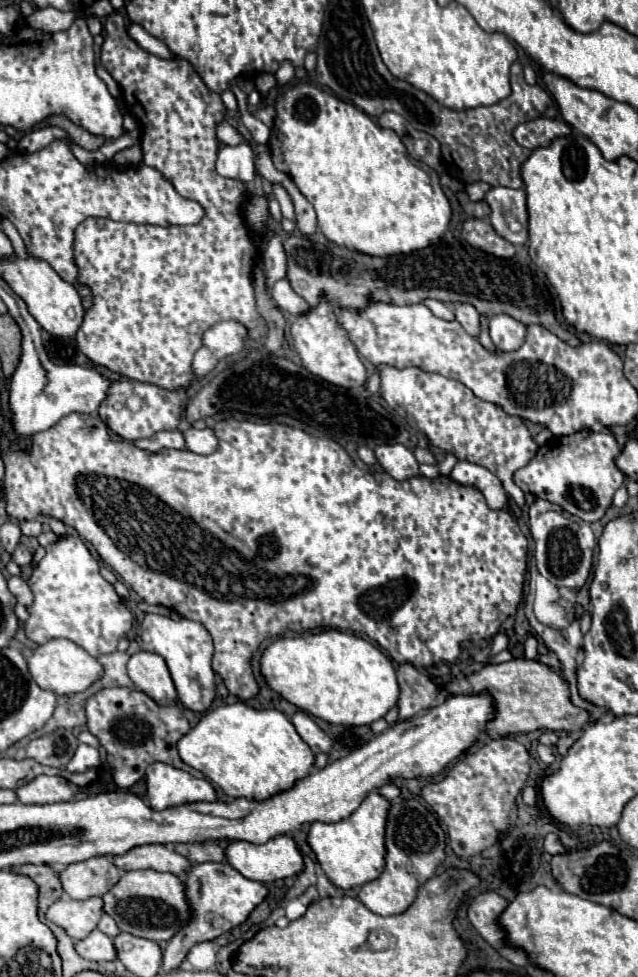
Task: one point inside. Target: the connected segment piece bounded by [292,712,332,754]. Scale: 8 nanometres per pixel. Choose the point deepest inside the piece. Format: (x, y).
(309, 732)

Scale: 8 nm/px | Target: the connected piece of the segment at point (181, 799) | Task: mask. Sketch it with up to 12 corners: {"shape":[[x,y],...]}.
{"shape":[[156,762],[146,768],[152,810],[214,802],[208,780]]}

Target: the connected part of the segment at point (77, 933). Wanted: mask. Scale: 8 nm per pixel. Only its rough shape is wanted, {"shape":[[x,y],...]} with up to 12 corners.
{"shape":[[60,898],[46,918],[72,940],[86,938],[102,916],[102,898]]}

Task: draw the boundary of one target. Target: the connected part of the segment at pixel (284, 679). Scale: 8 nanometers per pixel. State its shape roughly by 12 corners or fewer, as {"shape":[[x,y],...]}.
{"shape":[[340,630],[278,638],[270,690],[330,724],[398,702],[392,660]]}

